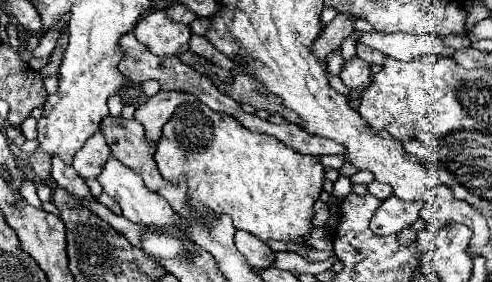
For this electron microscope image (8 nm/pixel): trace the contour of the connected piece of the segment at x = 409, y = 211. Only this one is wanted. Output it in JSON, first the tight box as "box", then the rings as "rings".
{"box":[369,197,423,235],"rings":[[[389,197],[377,207],[369,227],[375,235],[397,235],[401,229],[411,227],[419,219],[421,207],[423,203],[419,201],[407,203],[407,201]]]}

